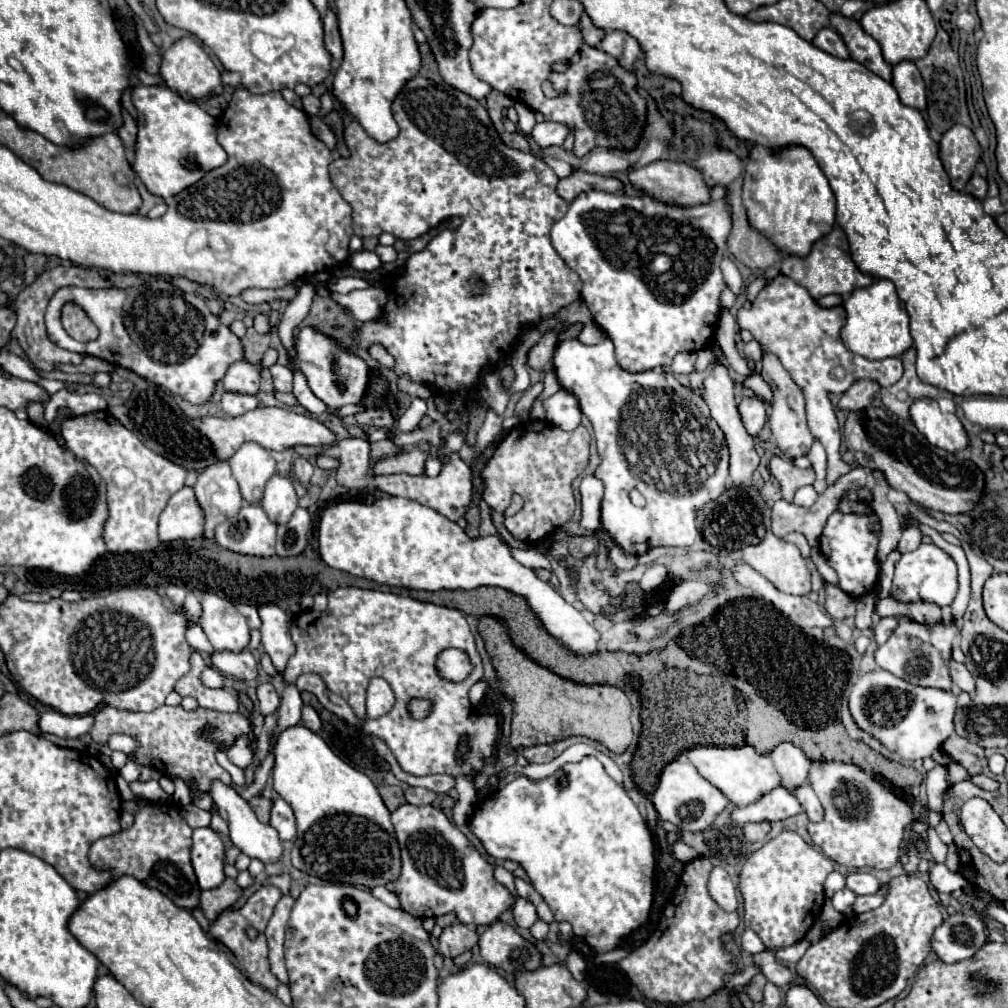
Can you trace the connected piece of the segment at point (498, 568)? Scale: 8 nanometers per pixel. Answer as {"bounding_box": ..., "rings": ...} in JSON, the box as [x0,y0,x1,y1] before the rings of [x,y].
{"bounding_box":[318,496,598,654],"rings":[[[386,496],[372,504],[342,500],[322,512],[318,526],[318,546],[322,560],[336,570],[386,586],[410,590],[472,590],[480,586],[500,586],[528,600],[548,634],[576,654],[598,650],[598,632],[570,606],[552,584],[540,580],[532,568],[512,558],[510,546],[498,536],[470,538],[456,522],[410,498]]]}

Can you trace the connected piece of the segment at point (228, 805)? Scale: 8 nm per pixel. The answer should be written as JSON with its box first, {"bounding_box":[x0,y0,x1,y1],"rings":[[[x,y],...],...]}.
{"bounding_box":[210,780,282,862],"rings":[[[212,780],[210,796],[212,796],[214,804],[218,806],[218,814],[228,822],[230,840],[234,842],[234,846],[238,846],[246,856],[260,858],[262,862],[276,862],[282,856],[282,844],[280,844],[280,838],[278,838],[278,832],[270,824],[262,824],[256,818],[250,804],[234,790],[234,786],[224,784],[220,780]]]}

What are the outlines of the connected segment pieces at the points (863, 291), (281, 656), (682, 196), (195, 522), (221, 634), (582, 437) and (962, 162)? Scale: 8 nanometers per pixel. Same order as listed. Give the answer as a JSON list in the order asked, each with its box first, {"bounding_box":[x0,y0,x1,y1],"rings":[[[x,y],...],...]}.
[{"bounding_box":[842,280,912,360],"rings":[[[876,280],[874,284],[854,290],[844,300],[846,324],[842,326],[842,342],[854,354],[860,354],[868,360],[880,360],[890,356],[900,356],[906,348],[912,346],[908,314],[904,304],[900,302],[896,288],[890,280]]]},{"bounding_box":[258,604,294,672],"rings":[[[264,604],[258,608],[262,620],[262,646],[272,658],[278,672],[286,668],[288,658],[294,654],[294,642],[290,636],[290,616],[276,604]]]},{"bounding_box":[628,160,710,206],"rings":[[[656,160],[648,166],[636,166],[628,172],[628,180],[636,190],[640,190],[640,194],[652,194],[652,198],[660,198],[660,202],[672,202],[672,206],[700,206],[710,202],[710,186],[704,180],[704,174],[684,162]]]},{"bounding_box":[158,486,204,542],"rings":[[[184,486],[170,498],[166,510],[160,514],[158,534],[162,542],[192,540],[204,534],[204,510],[200,510],[190,486]]]},{"bounding_box":[200,594,250,652],"rings":[[[200,594],[200,626],[216,650],[240,652],[248,646],[250,628],[236,606],[216,594]]]},{"bounding_box":[480,422,590,546],"rings":[[[520,422],[504,436],[480,470],[480,478],[484,482],[482,498],[496,512],[504,512],[510,506],[512,494],[520,494],[524,498],[524,508],[512,518],[504,520],[504,526],[516,540],[522,540],[530,546],[540,544],[572,518],[576,510],[572,480],[584,472],[588,458],[590,432],[584,426],[566,432],[550,422]]]},{"bounding_box":[940,124,982,192],"rings":[[[956,124],[948,132],[944,132],[940,140],[940,158],[950,176],[952,188],[964,192],[966,182],[976,170],[980,154],[982,154],[980,142],[976,140],[974,132],[968,126]]]}]

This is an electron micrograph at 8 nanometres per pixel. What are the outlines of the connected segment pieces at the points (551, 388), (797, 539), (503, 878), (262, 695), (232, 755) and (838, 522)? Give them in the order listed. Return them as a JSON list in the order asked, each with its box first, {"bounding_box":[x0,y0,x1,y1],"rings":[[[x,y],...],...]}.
[{"bounding_box":[536,370,560,400],"rings":[[[550,370],[548,372],[548,378],[544,380],[544,390],[542,390],[542,394],[536,398],[536,400],[546,400],[546,398],[550,398],[554,392],[558,392],[560,390],[560,382],[556,382],[556,372],[554,370]]]},{"bounding_box":[784,532,810,558],"rings":[[[790,532],[790,534],[788,534],[784,540],[786,540],[786,542],[796,544],[796,546],[800,548],[800,552],[802,552],[802,556],[804,556],[804,558],[808,558],[808,556],[810,556],[810,546],[808,546],[806,538],[804,538],[800,532]]]},{"bounding_box":[494,866,516,898],"rings":[[[496,866],[496,868],[494,868],[494,876],[496,876],[496,880],[498,880],[500,884],[504,884],[504,886],[512,892],[512,896],[516,898],[516,892],[514,892],[514,876],[512,876],[504,866]]]},{"bounding_box":[258,682,280,714],"rings":[[[262,682],[258,686],[258,702],[260,702],[262,714],[272,714],[278,708],[280,698],[276,694],[276,688],[270,682]]]},{"bounding_box":[228,736,254,768],"rings":[[[248,736],[236,738],[236,742],[234,742],[234,744],[230,746],[230,750],[228,750],[228,760],[230,760],[232,764],[240,766],[240,768],[246,768],[246,766],[252,764],[252,758],[254,758],[254,754],[252,754],[252,750],[250,750],[250,740],[248,740]]]},{"bounding_box":[820,510,880,596],"rings":[[[834,510],[822,530],[820,538],[820,552],[824,554],[830,568],[836,570],[840,578],[840,588],[850,596],[868,594],[876,582],[880,564],[876,558],[876,548],[880,540],[880,518],[878,514],[842,514]]]}]

